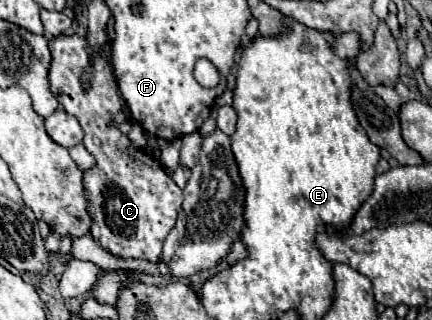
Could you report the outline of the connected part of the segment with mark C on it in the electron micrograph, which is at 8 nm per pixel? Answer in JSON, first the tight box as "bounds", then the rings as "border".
{"bounds":[47,34,183,262],"border":[[[77,34],[59,36],[49,42],[49,50],[53,56],[47,76],[49,88],[65,112],[79,120],[85,134],[83,144],[97,160],[91,170],[83,172],[83,186],[89,204],[87,210],[93,220],[93,238],[105,250],[117,256],[143,258],[151,262],[161,260],[161,248],[173,224],[177,222],[183,192],[165,174],[157,160],[151,160],[141,150],[135,150],[127,136],[121,134],[117,126],[111,126],[115,114],[121,110],[119,86],[111,64],[103,56],[97,56],[93,64],[93,86],[91,90],[83,92],[79,76],[89,66],[85,38],[79,38]]]}

